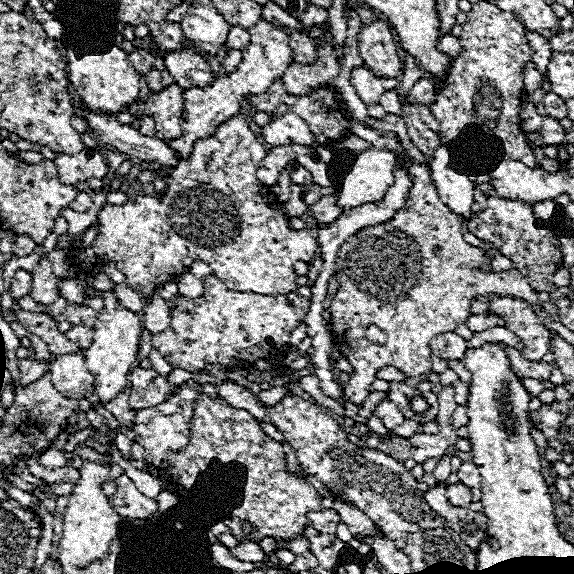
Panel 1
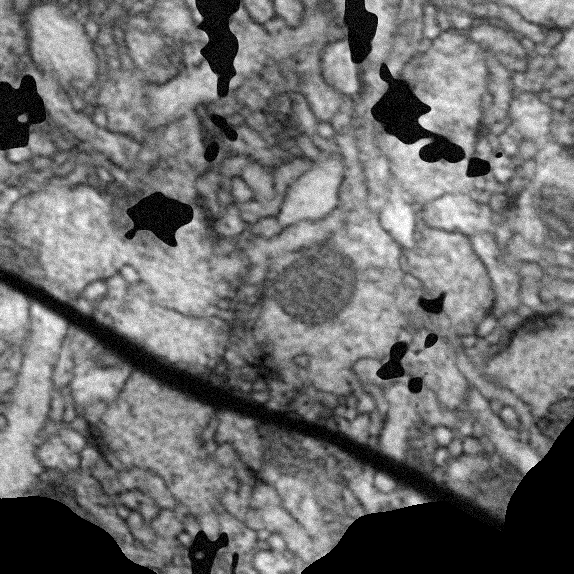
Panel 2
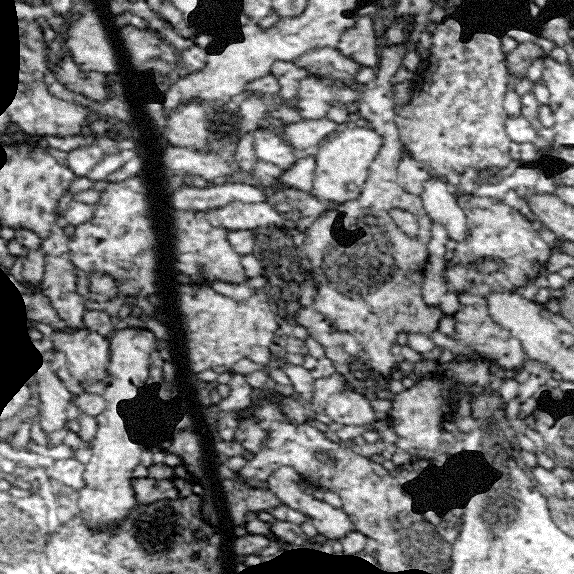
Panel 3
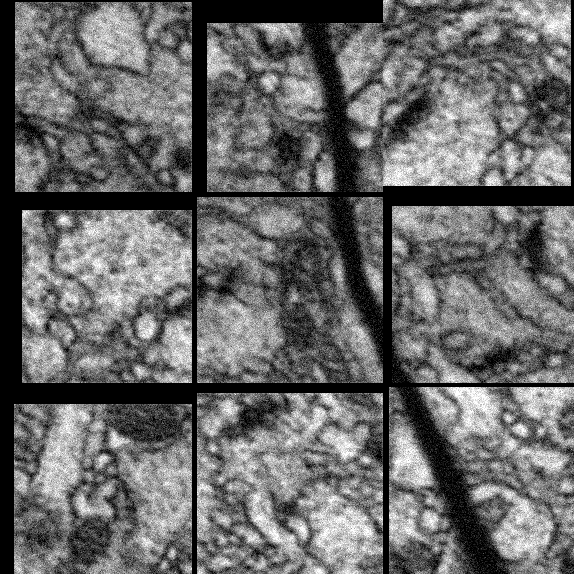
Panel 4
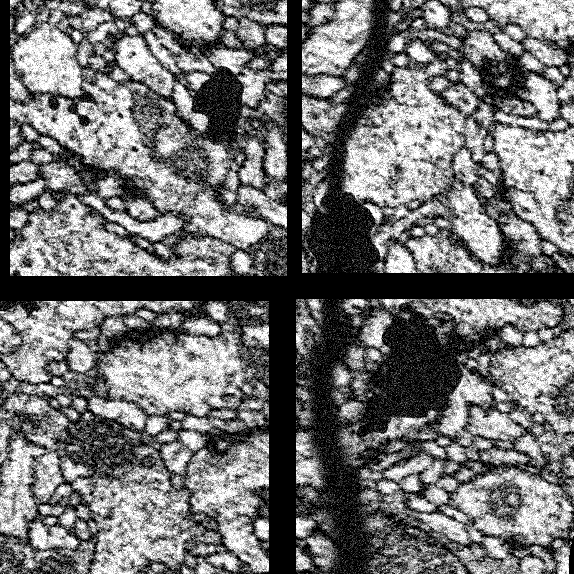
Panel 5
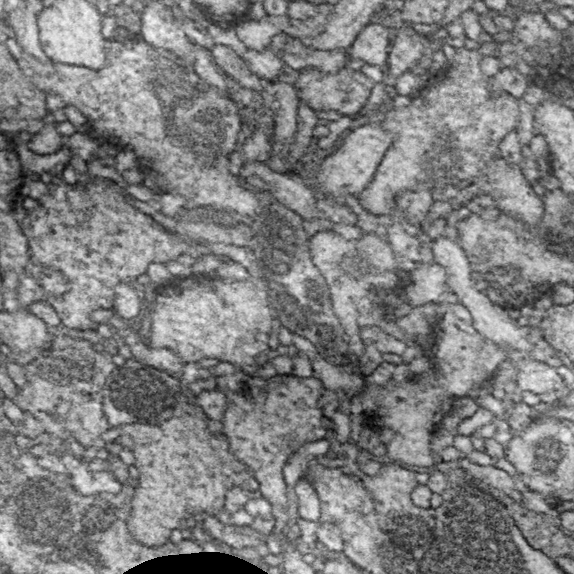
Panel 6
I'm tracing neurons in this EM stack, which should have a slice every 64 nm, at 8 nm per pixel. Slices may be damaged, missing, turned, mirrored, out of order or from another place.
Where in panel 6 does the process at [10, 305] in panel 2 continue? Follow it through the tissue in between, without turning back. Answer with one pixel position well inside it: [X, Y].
[23, 331]

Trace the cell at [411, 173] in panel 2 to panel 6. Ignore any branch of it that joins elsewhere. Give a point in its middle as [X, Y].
[448, 137]

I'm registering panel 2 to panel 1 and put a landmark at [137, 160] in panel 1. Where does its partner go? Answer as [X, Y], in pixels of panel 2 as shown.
[86, 148]

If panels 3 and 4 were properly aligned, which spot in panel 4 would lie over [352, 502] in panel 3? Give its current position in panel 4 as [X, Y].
[320, 535]

